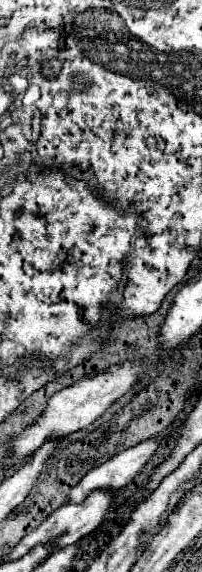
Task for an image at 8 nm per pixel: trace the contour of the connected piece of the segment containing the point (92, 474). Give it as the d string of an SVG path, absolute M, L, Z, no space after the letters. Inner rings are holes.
M155 438L139 442L137 446L131 446L127 450L121 450L105 464L89 470L87 476L71 490L69 500L81 502L91 490L97 490L97 488L119 490L127 486L145 468L145 464L151 460L151 456L157 450L159 450L159 440Z

